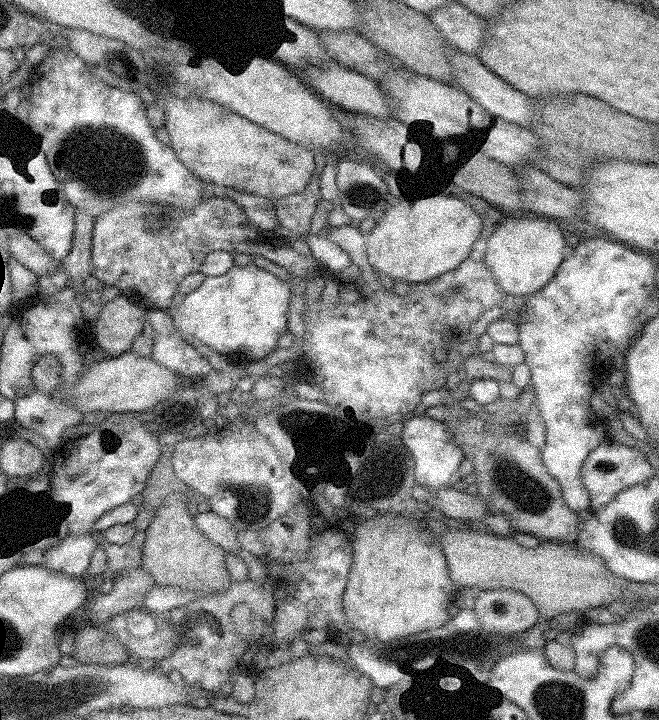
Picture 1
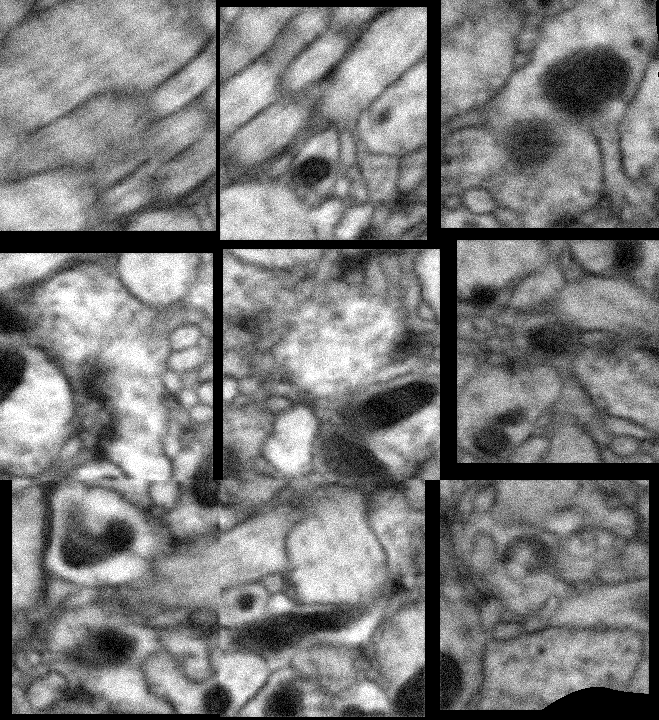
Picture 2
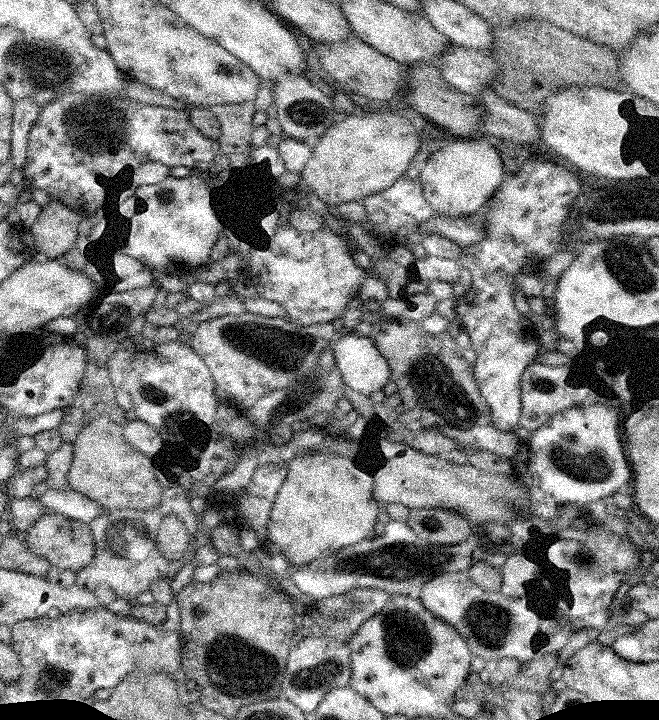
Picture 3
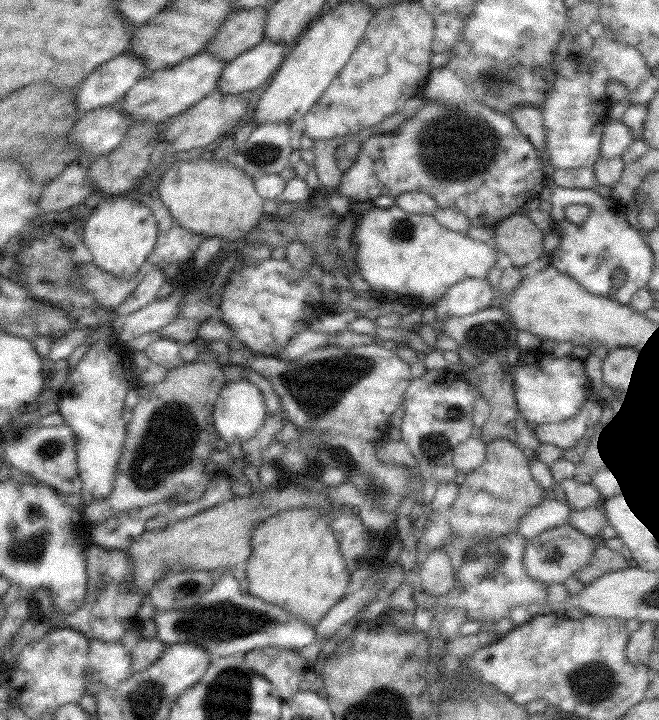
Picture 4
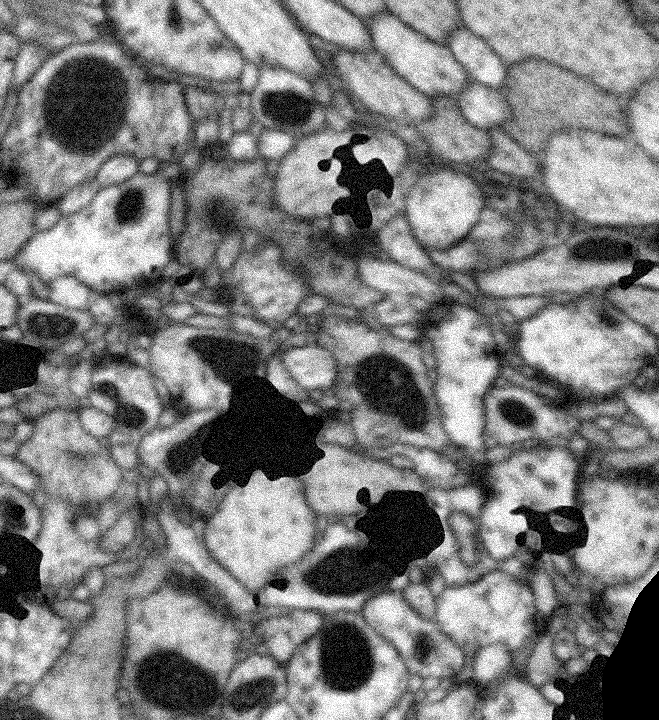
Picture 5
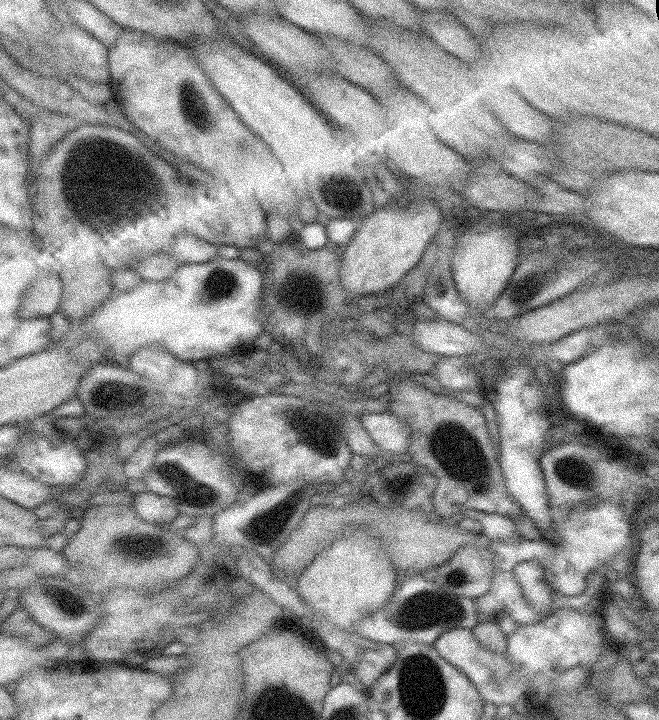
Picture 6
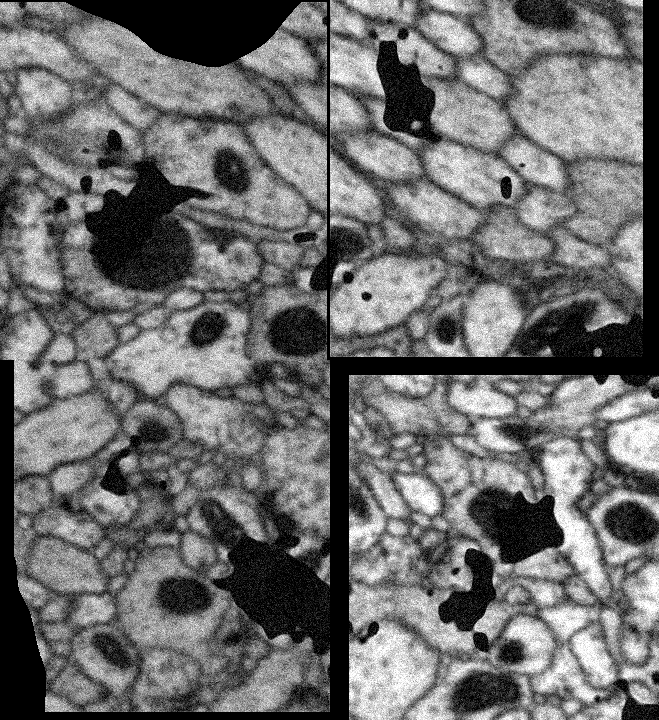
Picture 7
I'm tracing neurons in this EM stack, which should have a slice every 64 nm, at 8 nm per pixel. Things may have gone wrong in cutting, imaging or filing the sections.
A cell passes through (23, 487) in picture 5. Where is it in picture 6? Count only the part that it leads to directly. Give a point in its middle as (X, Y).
(43, 562)

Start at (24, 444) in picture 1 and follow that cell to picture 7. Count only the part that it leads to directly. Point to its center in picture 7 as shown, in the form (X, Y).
(31, 494)

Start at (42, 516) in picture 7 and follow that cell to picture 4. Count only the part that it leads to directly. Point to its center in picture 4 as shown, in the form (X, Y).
(565, 436)

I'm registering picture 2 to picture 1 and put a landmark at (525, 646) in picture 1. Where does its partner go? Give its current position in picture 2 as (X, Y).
(231, 644)

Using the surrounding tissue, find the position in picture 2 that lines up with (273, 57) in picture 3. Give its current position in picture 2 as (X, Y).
(340, 109)

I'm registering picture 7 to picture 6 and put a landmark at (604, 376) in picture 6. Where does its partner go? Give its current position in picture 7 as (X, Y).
(653, 431)

